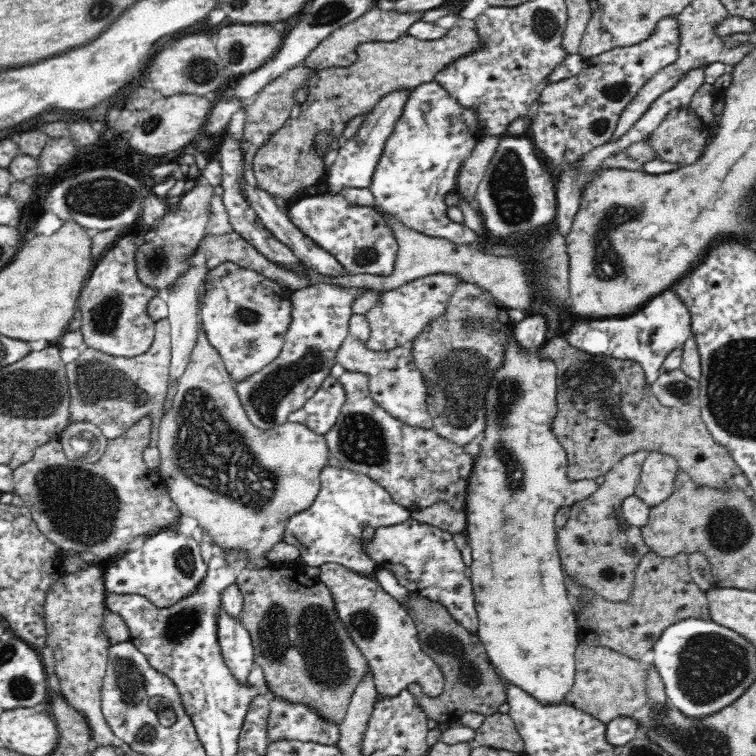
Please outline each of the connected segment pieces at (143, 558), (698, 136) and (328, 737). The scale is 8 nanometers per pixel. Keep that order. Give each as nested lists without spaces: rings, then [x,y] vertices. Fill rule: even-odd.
[[[173,528],[144,537],[126,550],[124,556],[104,569],[105,590],[118,594],[140,594],[158,608],[168,608],[191,597],[208,576],[208,565],[200,552],[201,543]]]
[[[686,105],[669,111],[644,140],[656,158],[687,165],[701,155],[710,134],[710,128]]]
[[[270,695],[267,737],[269,741],[287,738],[317,742],[324,746],[337,745],[340,740],[340,723],[326,718],[310,703]]]

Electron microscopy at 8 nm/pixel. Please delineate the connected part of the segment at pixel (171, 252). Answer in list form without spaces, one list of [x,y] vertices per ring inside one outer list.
[[[196,179],[190,183],[188,189],[179,197],[179,209],[177,212],[169,210],[155,224],[155,234],[151,242],[139,245],[139,253],[136,254],[136,267],[139,277],[150,286],[156,287],[164,293],[168,287],[173,285],[175,278],[187,271],[191,265],[189,256],[196,248],[198,241],[206,232],[208,220],[213,215],[212,200],[214,200],[215,186]]]

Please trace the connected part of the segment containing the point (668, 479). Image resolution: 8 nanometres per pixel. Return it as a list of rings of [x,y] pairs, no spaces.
[[[660,451],[647,452],[634,495],[649,507],[662,504],[672,496],[679,472],[675,458]]]

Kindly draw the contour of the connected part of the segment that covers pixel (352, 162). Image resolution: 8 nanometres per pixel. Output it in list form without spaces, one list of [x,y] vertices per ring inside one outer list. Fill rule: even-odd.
[[[394,89],[387,92],[382,99],[363,115],[363,121],[359,124],[356,134],[345,141],[336,150],[326,171],[325,194],[332,196],[342,195],[342,190],[346,188],[369,187],[372,173],[380,158],[384,141],[392,132],[398,118],[400,118],[403,106],[412,94],[412,89]]]

